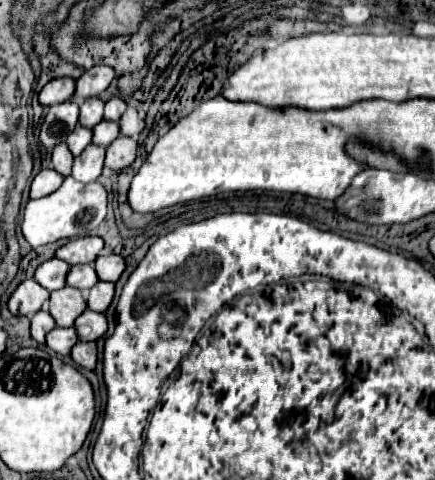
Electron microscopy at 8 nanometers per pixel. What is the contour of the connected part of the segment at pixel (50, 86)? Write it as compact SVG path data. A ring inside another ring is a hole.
M64 77L64 79L52 79L50 83L46 83L42 87L42 91L38 95L40 105L42 107L50 107L54 103L62 103L62 101L70 99L72 93L74 93L74 85L76 85L74 79L68 79L68 77Z

